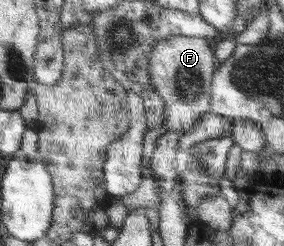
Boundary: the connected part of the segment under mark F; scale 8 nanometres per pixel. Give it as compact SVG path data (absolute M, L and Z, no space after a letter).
M172 36L156 43L149 54L149 77L154 90L165 102L163 125L144 134L142 171L152 164L157 138L168 131L188 132L209 112L211 82L217 68L213 44L204 37Z

